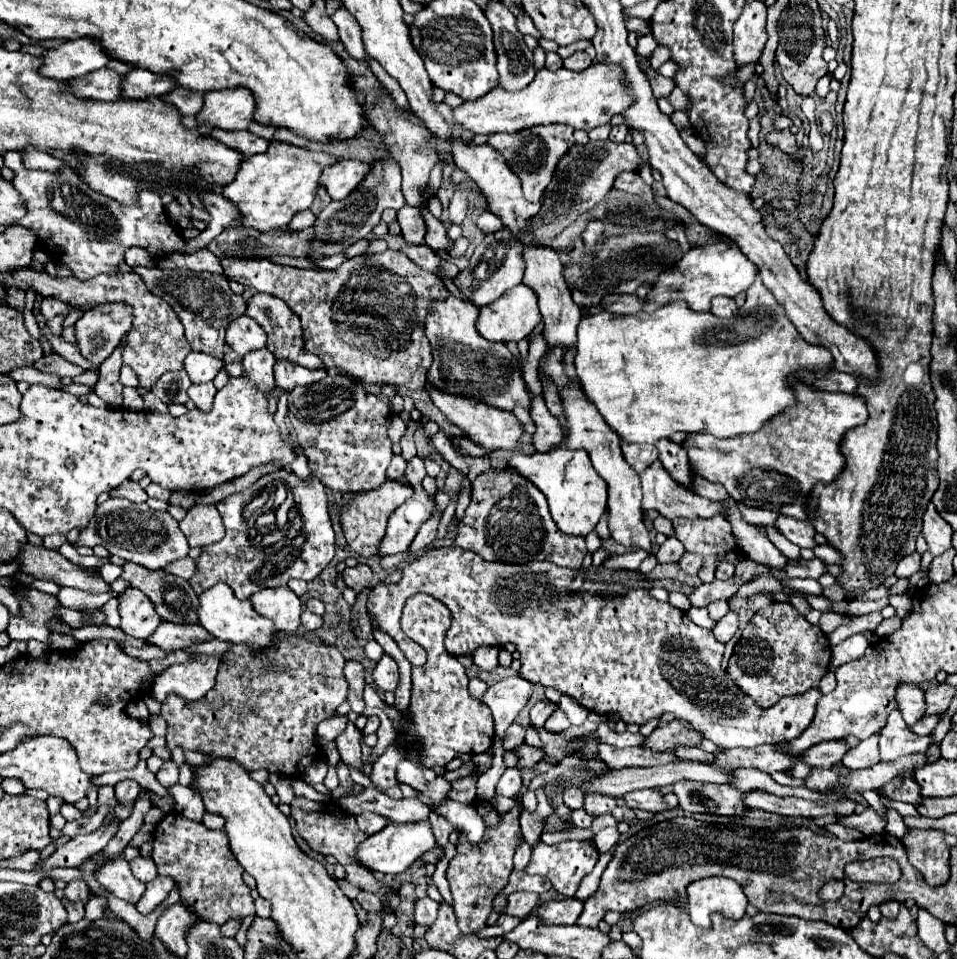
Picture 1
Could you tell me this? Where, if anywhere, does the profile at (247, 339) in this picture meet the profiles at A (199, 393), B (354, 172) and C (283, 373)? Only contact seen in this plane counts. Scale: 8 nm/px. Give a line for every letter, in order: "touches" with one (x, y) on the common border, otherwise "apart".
A: apart
B: apart
C: apart

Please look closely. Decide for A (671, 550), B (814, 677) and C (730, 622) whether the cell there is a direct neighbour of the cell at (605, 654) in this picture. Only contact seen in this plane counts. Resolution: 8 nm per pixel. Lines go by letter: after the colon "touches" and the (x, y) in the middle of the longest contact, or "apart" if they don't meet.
A: apart
B: touches (757, 702)
C: touches (717, 638)

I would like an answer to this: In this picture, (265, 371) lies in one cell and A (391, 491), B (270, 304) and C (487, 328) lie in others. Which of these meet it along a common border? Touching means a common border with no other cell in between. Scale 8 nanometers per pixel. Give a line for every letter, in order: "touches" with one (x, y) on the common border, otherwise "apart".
A: apart
B: touches (271, 352)
C: apart

